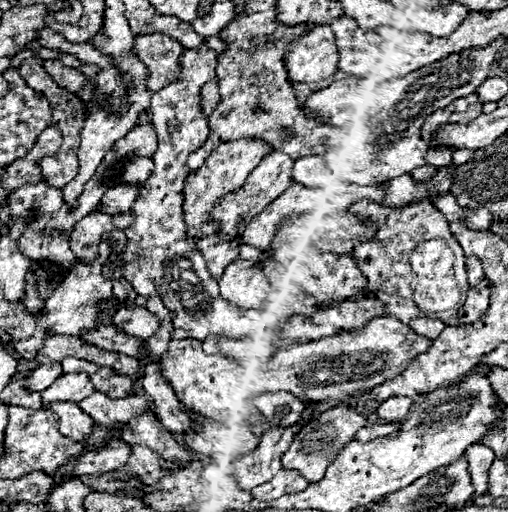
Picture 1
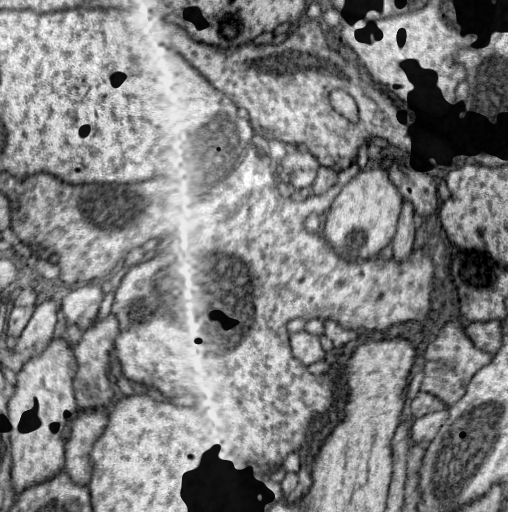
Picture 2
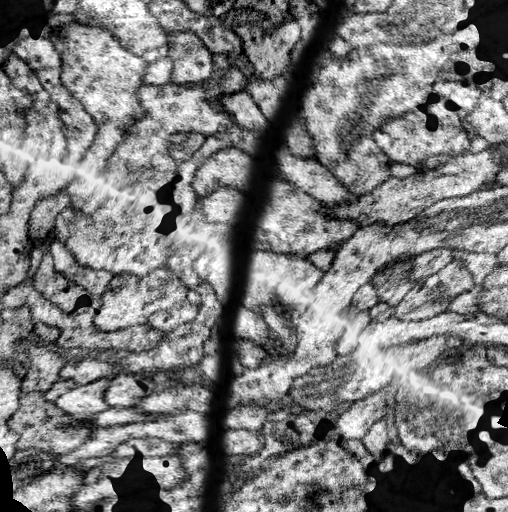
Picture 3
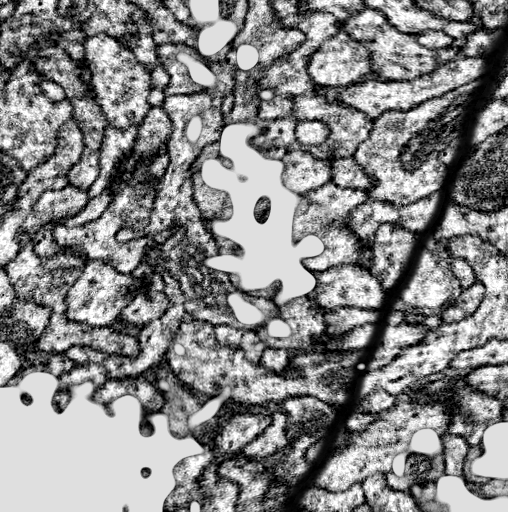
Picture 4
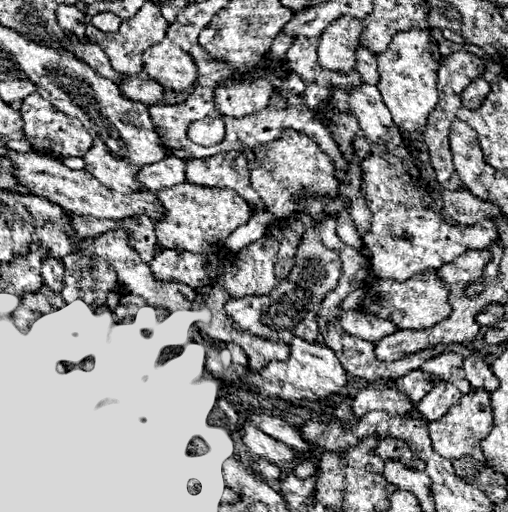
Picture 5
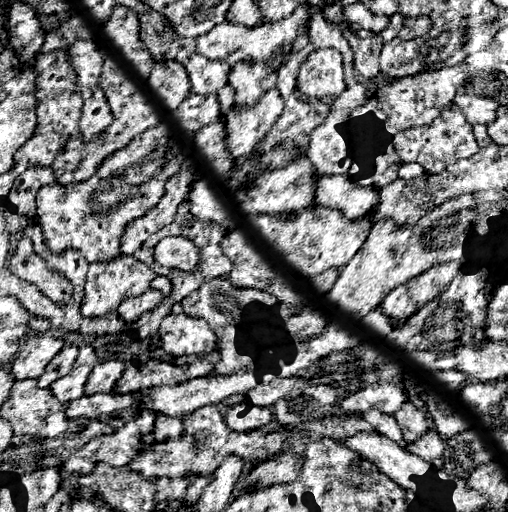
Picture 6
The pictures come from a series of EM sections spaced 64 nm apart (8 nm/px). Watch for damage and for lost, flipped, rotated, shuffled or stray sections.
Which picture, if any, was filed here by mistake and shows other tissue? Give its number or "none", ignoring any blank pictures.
2

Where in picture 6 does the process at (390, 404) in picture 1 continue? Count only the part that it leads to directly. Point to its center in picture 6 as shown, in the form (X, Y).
(411, 419)

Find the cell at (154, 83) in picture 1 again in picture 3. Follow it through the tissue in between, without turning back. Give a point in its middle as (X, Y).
(194, 61)

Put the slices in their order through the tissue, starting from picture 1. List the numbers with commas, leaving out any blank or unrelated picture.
1, 4, 5, 3, 6

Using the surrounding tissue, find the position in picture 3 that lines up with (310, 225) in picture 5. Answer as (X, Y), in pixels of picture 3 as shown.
(220, 227)

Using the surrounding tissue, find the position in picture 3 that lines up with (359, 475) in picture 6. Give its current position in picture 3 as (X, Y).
(338, 510)

